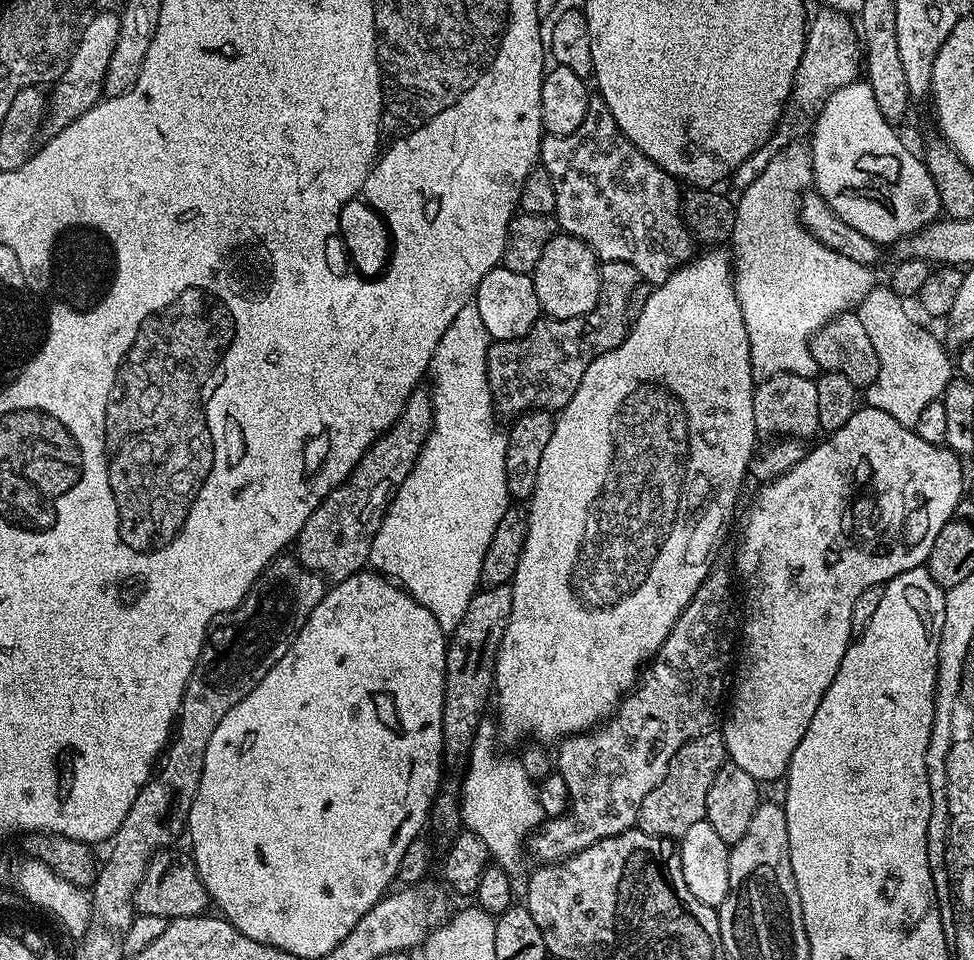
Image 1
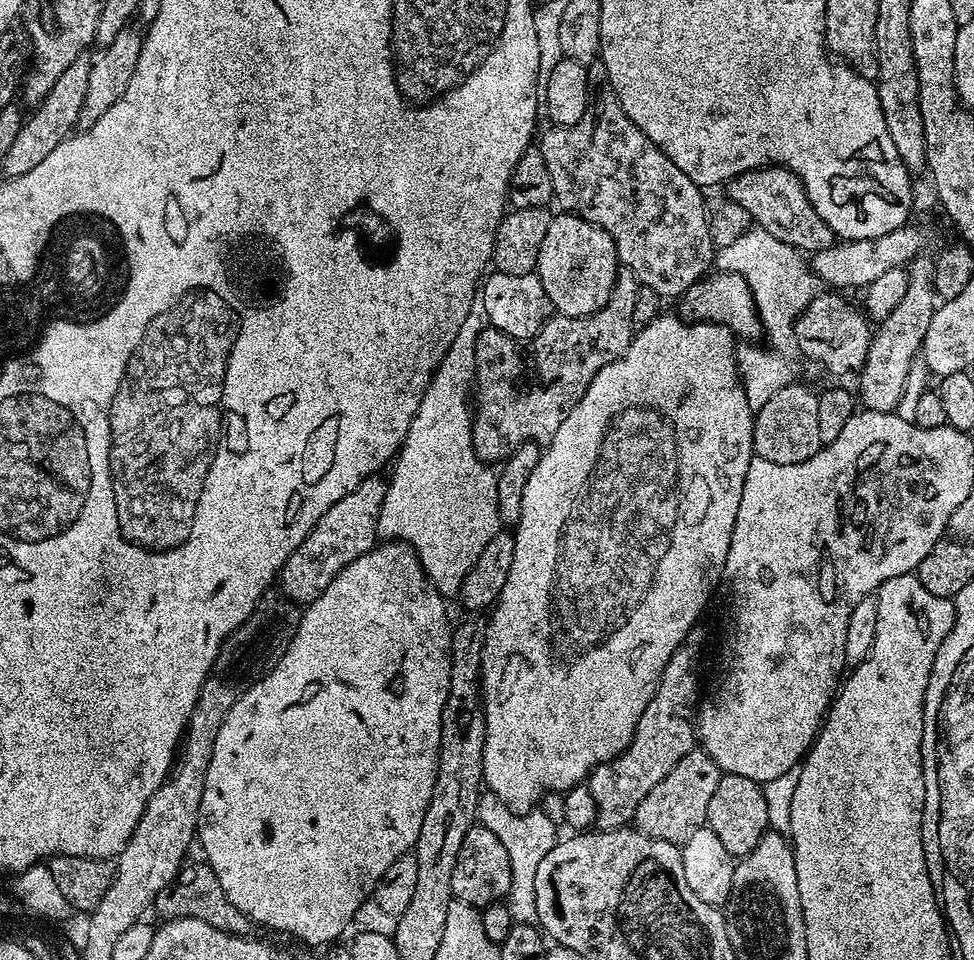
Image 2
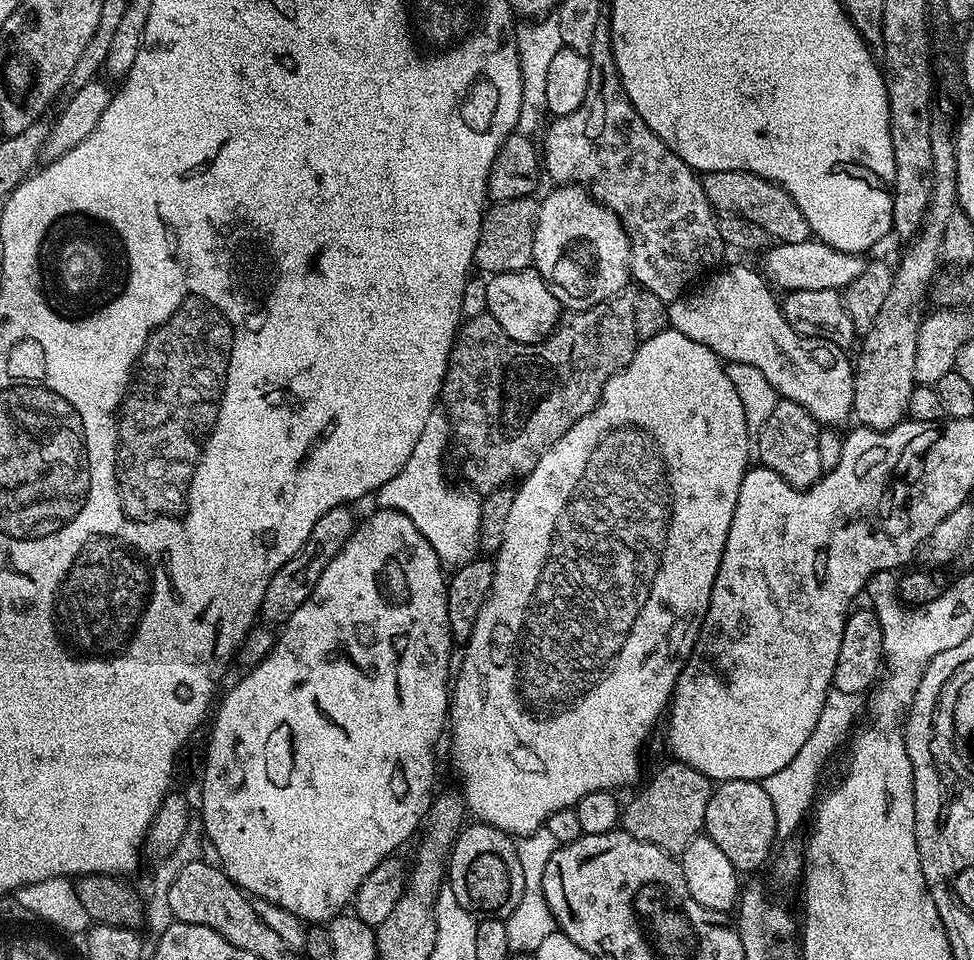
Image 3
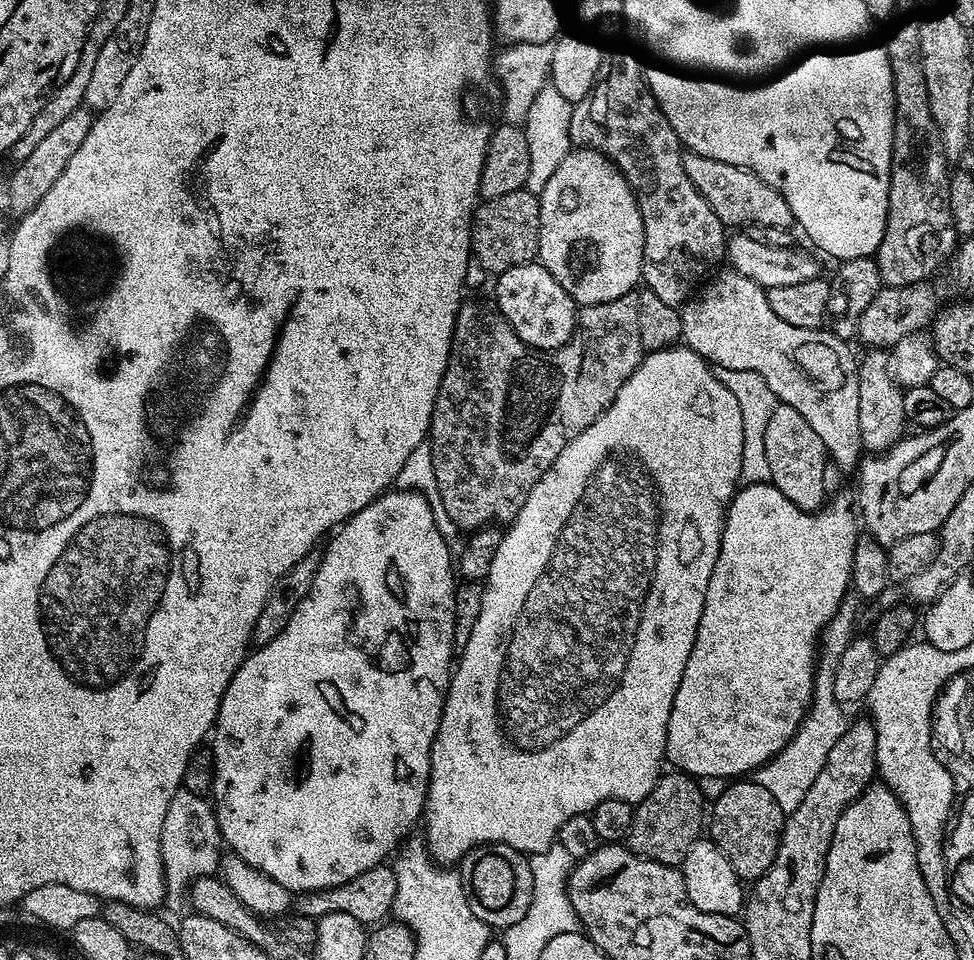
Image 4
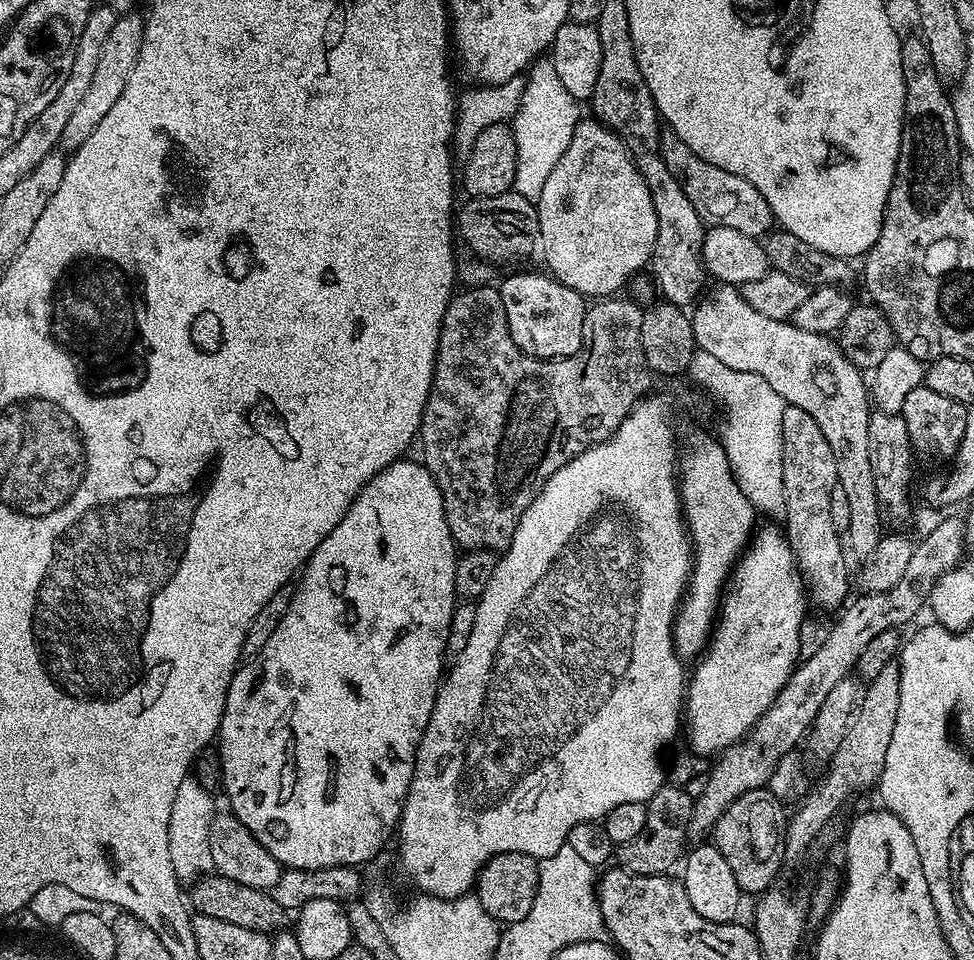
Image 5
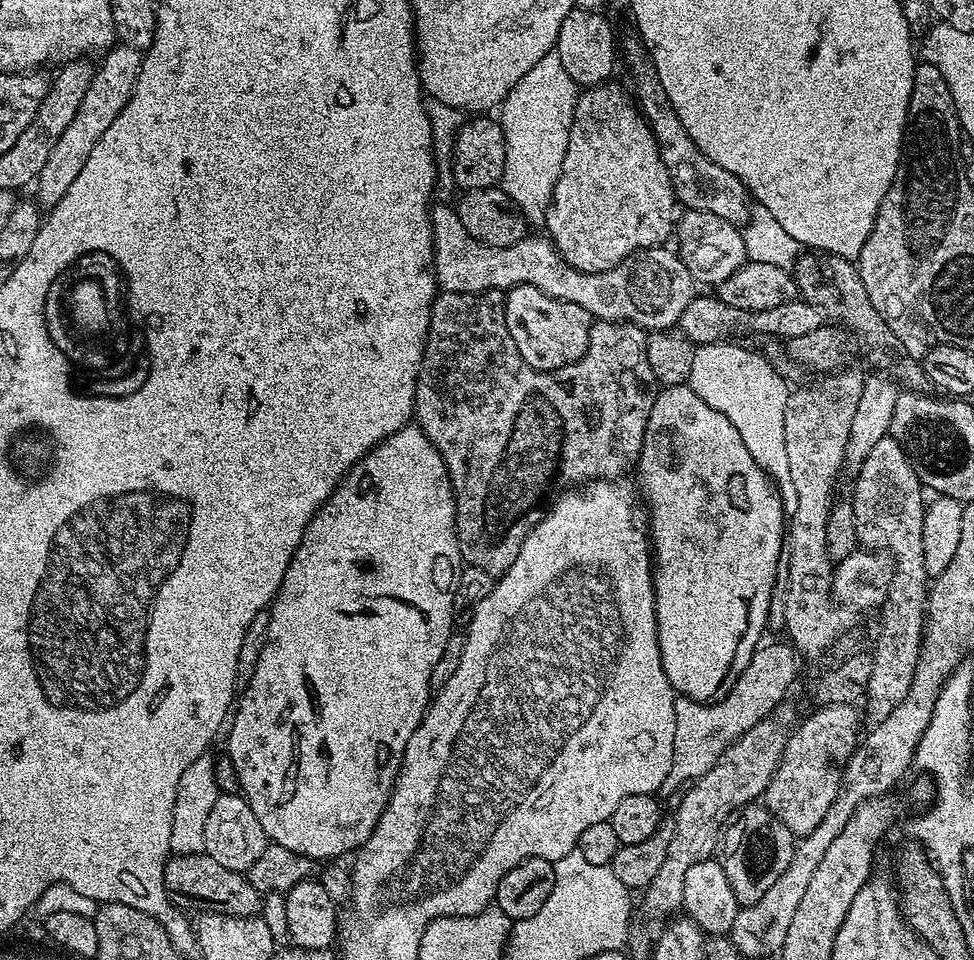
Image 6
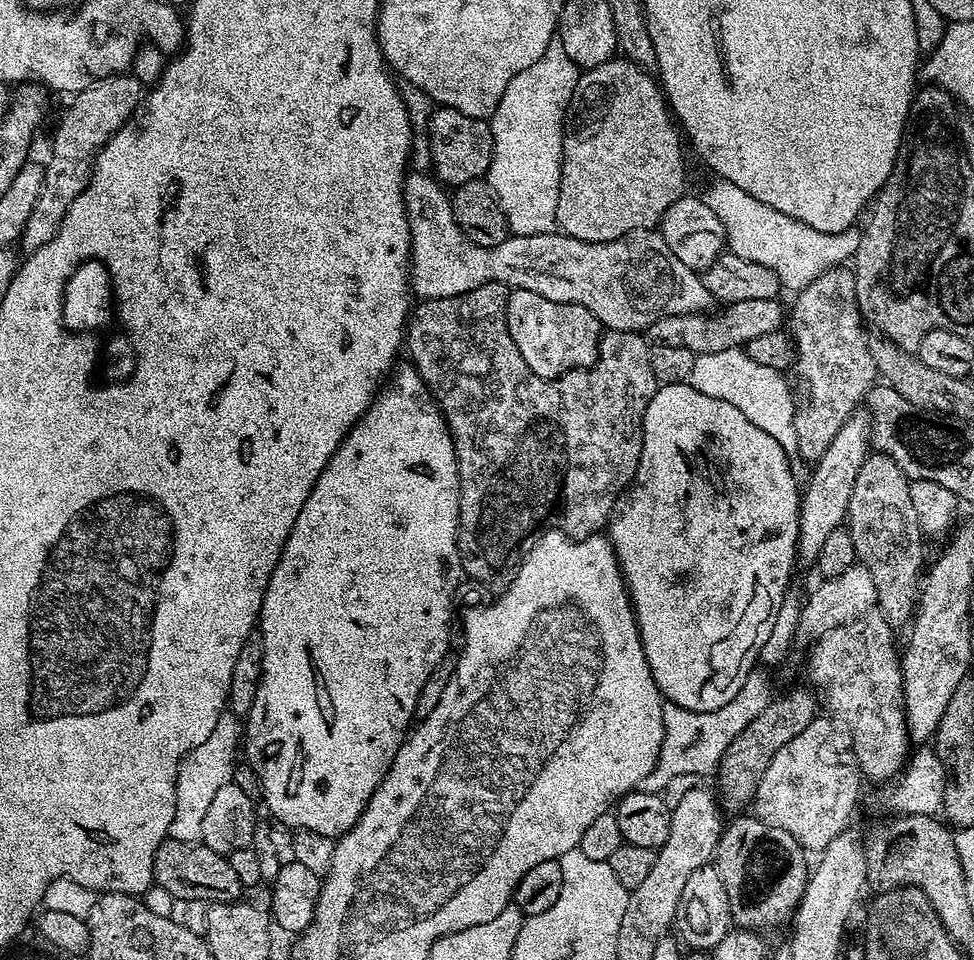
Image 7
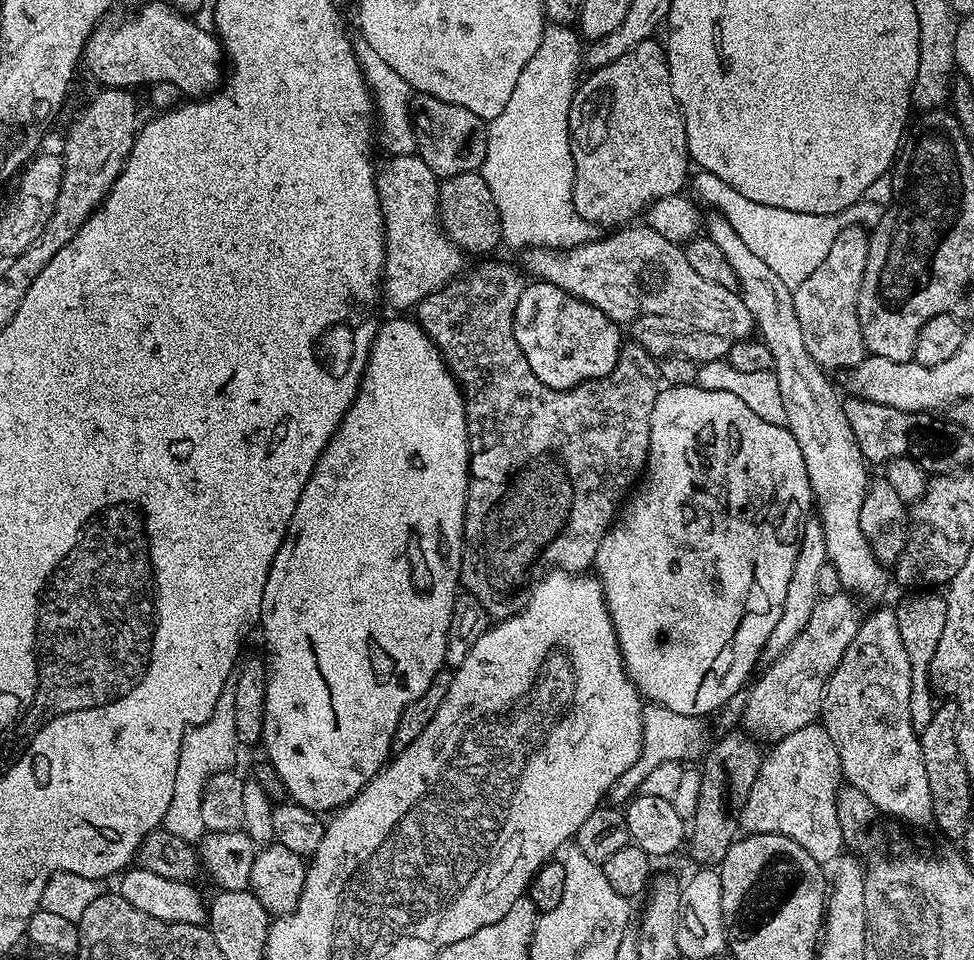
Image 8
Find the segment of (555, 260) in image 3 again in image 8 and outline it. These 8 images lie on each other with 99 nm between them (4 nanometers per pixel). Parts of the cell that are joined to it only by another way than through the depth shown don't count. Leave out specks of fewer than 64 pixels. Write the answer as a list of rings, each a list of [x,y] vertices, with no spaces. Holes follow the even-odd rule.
[[[655,39],[644,40],[638,46],[634,46],[634,50],[622,54],[622,58],[618,58],[601,68],[589,71],[587,74],[589,76],[585,80],[583,77],[577,83],[576,93],[573,94],[572,101],[568,107],[568,145],[574,158],[572,201],[574,202],[574,210],[586,223],[593,226],[601,224],[602,227],[608,228],[604,230],[612,230],[617,226],[624,226],[629,222],[635,221],[632,219],[636,215],[637,219],[647,209],[648,205],[653,204],[658,198],[674,196],[685,191],[684,188],[686,188],[690,180],[690,171],[688,172],[688,168],[690,169],[690,157],[688,154],[688,143],[686,142],[686,126],[670,86],[670,70],[668,69],[668,59],[664,53],[663,43],[657,42]]]

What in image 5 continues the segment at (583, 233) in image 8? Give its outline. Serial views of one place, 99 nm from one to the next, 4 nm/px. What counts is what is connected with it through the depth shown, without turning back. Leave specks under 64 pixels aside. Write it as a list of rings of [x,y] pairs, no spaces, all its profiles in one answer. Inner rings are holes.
[[[551,58],[537,59],[527,69],[523,79],[521,102],[510,121],[514,146],[518,146],[518,166],[512,187],[518,195],[535,202],[542,194],[542,186],[546,186],[546,178],[550,178],[550,170],[554,170],[554,166],[558,166],[558,158],[566,154],[566,146],[570,146],[570,138],[574,138],[582,112],[581,105],[572,97],[570,90],[562,86]]]

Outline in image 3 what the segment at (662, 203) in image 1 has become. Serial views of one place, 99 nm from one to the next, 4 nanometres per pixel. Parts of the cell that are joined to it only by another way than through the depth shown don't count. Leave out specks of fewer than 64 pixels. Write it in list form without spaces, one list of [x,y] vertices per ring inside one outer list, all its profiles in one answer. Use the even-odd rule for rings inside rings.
[[[602,18],[598,22],[594,30],[594,46],[590,46],[587,57],[590,62],[590,86],[586,86],[586,98],[574,114],[551,121],[553,124],[548,128],[544,144],[542,140],[543,167],[547,175],[549,172],[556,179],[557,185],[579,184],[597,202],[618,214],[630,242],[631,279],[635,283],[637,280],[641,289],[656,294],[658,298],[674,301],[687,293],[707,268],[715,269],[715,264],[726,253],[722,234],[718,234],[717,213],[706,198],[701,177],[686,166],[678,154],[668,149],[662,138],[658,138],[658,134],[642,122],[638,110],[634,110],[614,62],[612,25],[607,19]]]

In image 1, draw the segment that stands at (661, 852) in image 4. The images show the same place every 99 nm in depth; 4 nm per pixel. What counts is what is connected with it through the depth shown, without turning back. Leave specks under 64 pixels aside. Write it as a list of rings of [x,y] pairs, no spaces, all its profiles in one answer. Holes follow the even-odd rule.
[[[709,730],[693,740],[687,740],[674,754],[662,782],[646,794],[638,810],[636,827],[651,836],[679,838],[694,826],[694,822],[706,819],[706,794],[714,782],[714,774],[726,763],[724,738],[719,731]]]

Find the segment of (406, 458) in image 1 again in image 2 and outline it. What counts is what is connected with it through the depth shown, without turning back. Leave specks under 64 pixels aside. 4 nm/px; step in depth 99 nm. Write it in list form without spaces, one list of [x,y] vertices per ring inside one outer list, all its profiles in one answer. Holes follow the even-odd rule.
[[[380,474],[367,476],[346,498],[338,498],[322,518],[318,518],[316,525],[306,534],[302,546],[290,554],[290,558],[282,566],[278,577],[279,591],[287,599],[297,606],[311,604],[340,571],[354,558],[366,554],[376,547],[378,537],[376,535],[376,515],[382,510],[384,495],[388,489],[385,477]]]

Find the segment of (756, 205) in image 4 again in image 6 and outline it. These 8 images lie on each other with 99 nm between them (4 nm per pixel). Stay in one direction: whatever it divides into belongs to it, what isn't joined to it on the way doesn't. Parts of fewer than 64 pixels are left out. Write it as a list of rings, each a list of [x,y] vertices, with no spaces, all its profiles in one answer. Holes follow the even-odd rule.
[[[629,30],[624,36],[624,41],[618,44],[622,53],[622,60],[628,63],[628,72],[640,91],[638,107],[644,116],[644,121],[650,126],[654,134],[654,142],[658,142],[658,150],[662,154],[662,162],[666,162],[666,170],[670,174],[672,189],[676,192],[676,199],[685,209],[702,210],[706,214],[718,214],[726,222],[737,226],[748,223],[750,215],[750,197],[744,183],[730,170],[722,170],[718,162],[710,162],[698,146],[686,134],[686,126],[678,122],[678,114],[674,114],[674,106],[670,106],[670,98],[666,98],[666,90],[662,90],[662,82],[658,82],[658,74],[654,70],[648,51],[642,42],[639,32]]]

